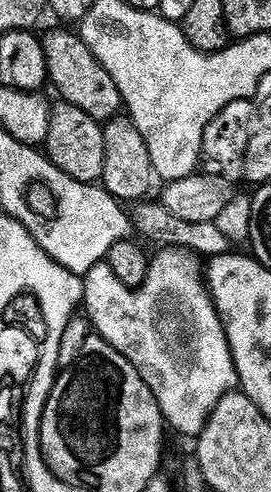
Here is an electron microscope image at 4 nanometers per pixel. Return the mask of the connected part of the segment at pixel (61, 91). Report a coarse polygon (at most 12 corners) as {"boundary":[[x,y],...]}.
{"boundary":[[80,32],[44,34],[49,85],[64,104],[112,121],[115,79]]}

